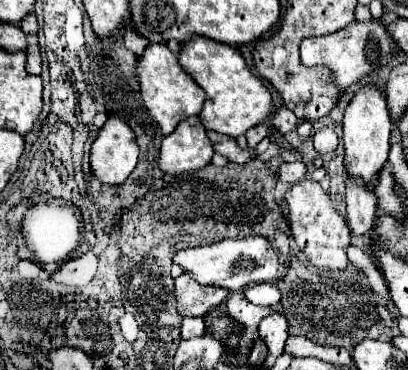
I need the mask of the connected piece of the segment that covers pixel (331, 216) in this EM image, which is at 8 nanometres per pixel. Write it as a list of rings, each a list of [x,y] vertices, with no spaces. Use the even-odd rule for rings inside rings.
[[[303,179],[285,193],[285,203],[289,209],[291,235],[297,241],[299,249],[305,253],[305,257],[311,261],[311,265],[327,273],[345,271],[351,265],[347,259],[347,247],[351,245],[349,225],[345,217],[335,211],[331,197],[321,189],[321,185],[317,181]]]

